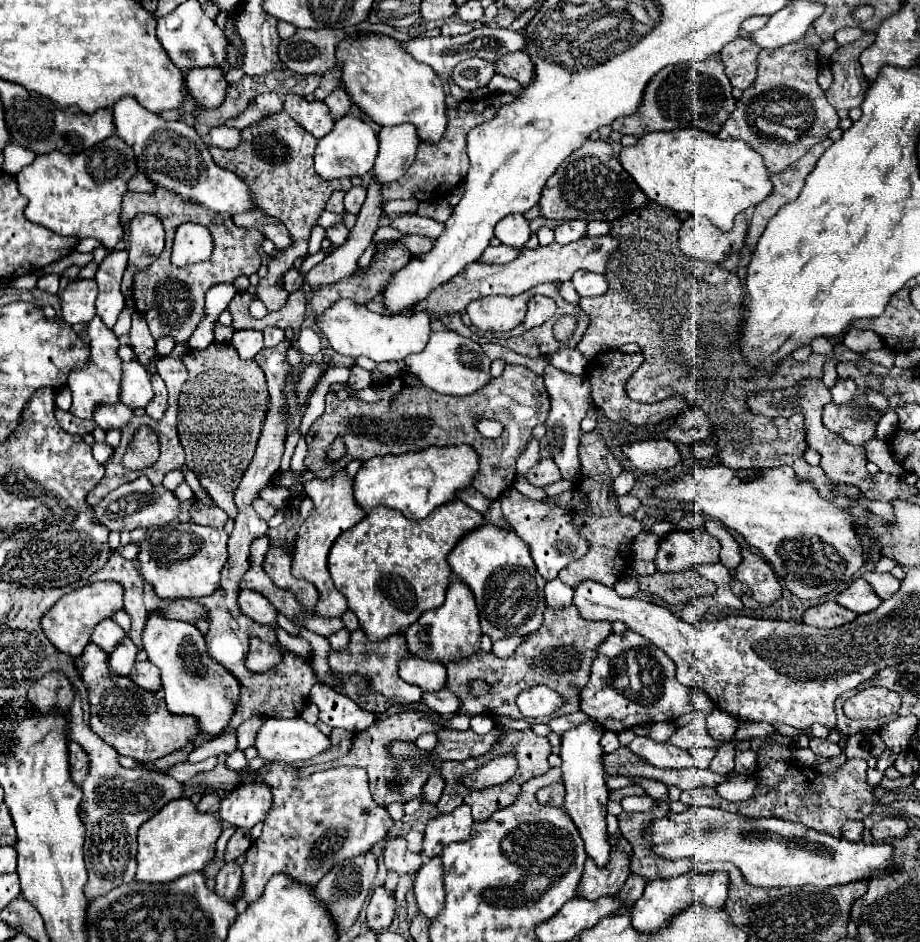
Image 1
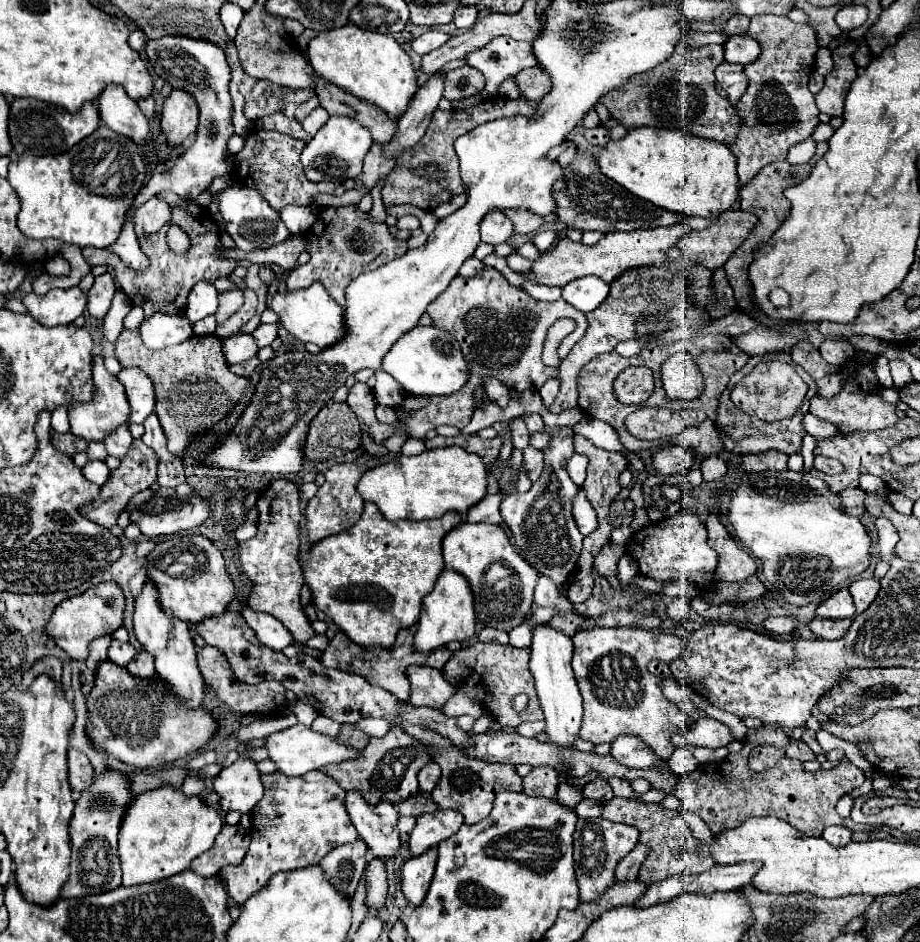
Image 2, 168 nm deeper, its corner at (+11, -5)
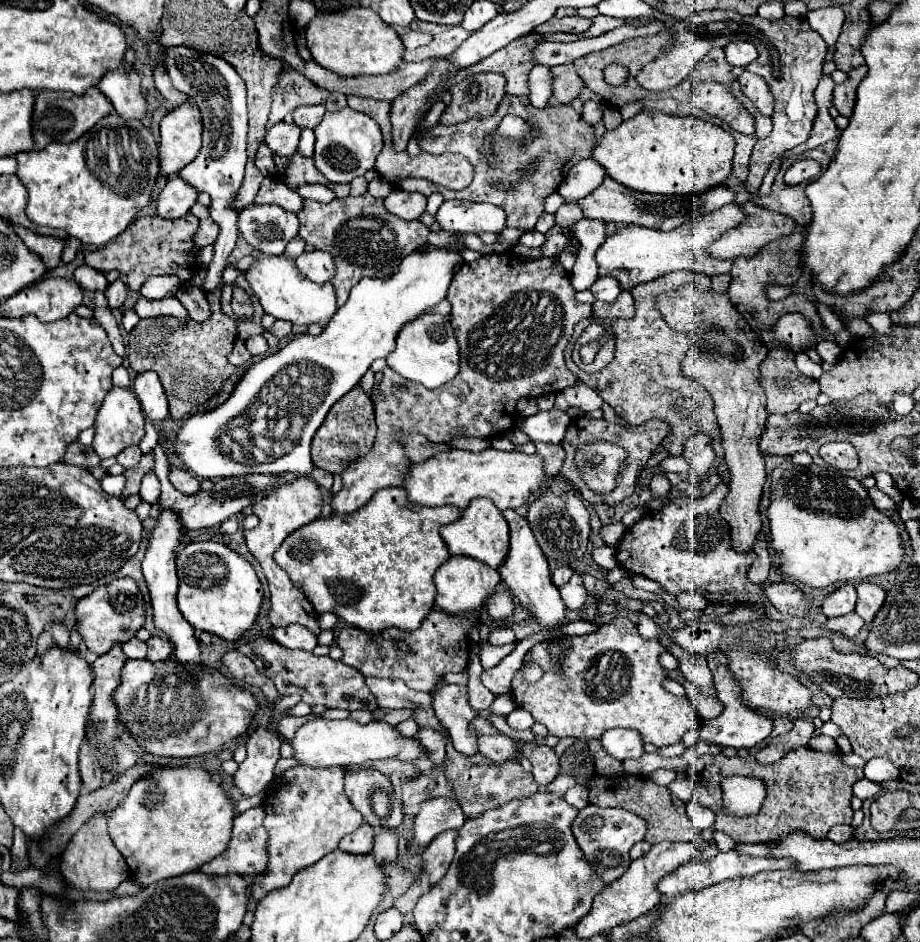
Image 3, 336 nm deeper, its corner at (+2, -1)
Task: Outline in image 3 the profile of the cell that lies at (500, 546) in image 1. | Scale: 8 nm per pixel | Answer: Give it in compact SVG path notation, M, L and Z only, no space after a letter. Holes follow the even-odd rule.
M476 497L470 501L470 505L466 509L462 509L460 517L450 523L444 525L440 529L440 535L444 539L444 543L448 545L450 553L460 553L460 555L468 555L474 557L478 561L484 561L486 565L498 569L500 563L504 561L506 553L508 553L508 543L510 543L510 533L508 533L508 523L504 519L504 515L496 509L496 505L486 499L486 497Z

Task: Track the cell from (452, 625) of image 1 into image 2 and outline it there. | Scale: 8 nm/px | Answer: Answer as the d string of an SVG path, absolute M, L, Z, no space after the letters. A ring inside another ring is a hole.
M443 571L435 583L435 589L423 599L423 609L421 609L421 619L417 623L415 631L415 651L417 653L431 653L449 641L459 641L465 643L475 635L475 609L473 609L473 599L471 599L471 587L467 581L455 573L455 571Z

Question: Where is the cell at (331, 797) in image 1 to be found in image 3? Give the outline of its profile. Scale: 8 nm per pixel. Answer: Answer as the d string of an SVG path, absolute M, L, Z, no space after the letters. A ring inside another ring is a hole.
M300 765L288 769L272 781L262 807L266 811L264 827L270 835L270 861L268 869L252 883L252 897L256 901L260 901L266 893L288 885L298 871L314 865L334 851L338 841L356 831L364 821L344 793L344 769L340 767L312 769L308 765Z

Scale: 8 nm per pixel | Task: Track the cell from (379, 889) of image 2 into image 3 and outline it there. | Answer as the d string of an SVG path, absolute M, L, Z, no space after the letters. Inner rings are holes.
M380 829L374 835L374 857L382 865L388 865L396 859L396 849L398 849L398 835L392 829Z

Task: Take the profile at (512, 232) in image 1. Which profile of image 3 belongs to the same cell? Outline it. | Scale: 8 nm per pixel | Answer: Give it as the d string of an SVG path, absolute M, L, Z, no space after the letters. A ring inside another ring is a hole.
M452 199L452 201L444 201L438 213L436 213L436 221L440 219L440 227L448 233L466 233L466 231L498 233L506 225L506 213L500 207L486 203Z

